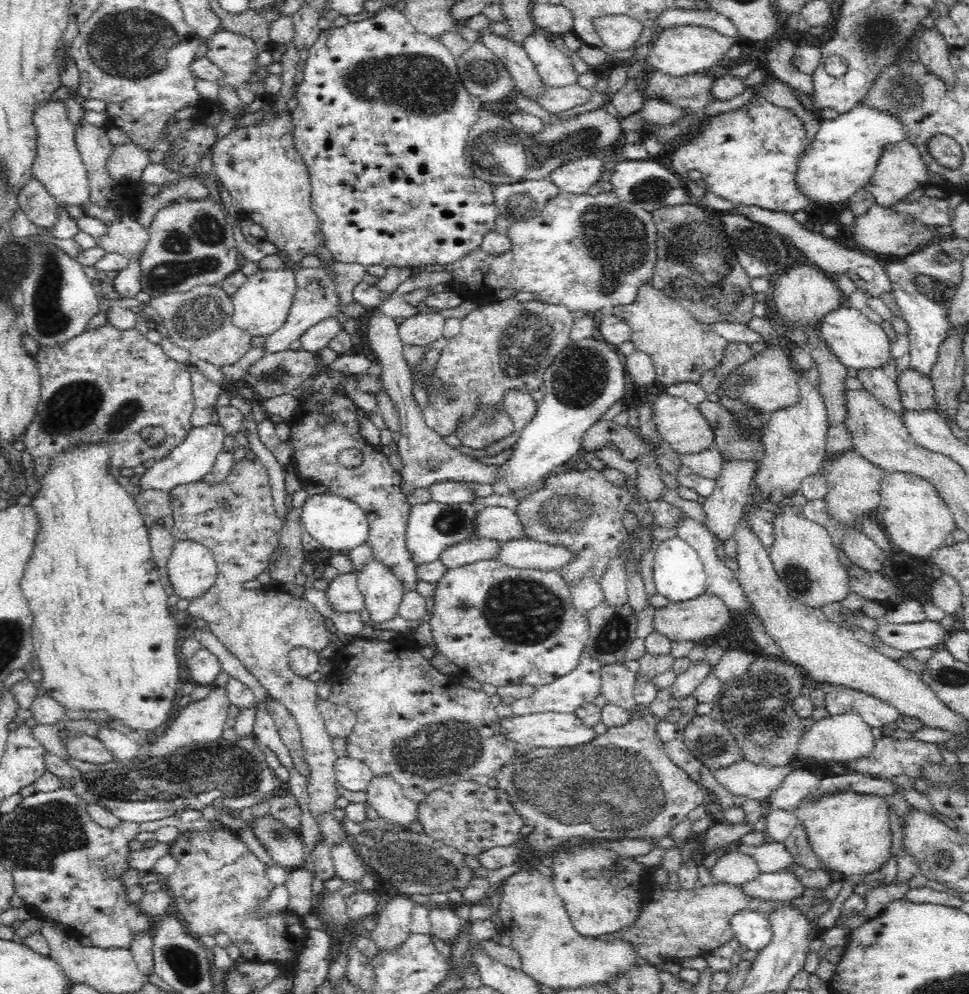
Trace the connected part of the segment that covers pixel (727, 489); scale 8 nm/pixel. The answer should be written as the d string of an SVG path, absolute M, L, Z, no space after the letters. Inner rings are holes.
M723 460L721 473L716 480L716 486L709 497L703 502L703 510L706 515L705 526L707 529L724 542L732 537L736 526L740 524L743 518L743 508L750 500L750 482L755 478L756 470L758 470L757 462L753 460Z

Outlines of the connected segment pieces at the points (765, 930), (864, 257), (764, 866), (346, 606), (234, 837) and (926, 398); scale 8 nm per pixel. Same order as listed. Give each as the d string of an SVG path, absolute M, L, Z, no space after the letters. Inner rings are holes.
M744 909L737 912L730 921L734 938L747 950L758 950L759 952L768 946L773 937L770 921L763 913Z
M735 203L737 206L730 212L738 213L748 218L752 222L761 225L766 225L772 230L776 231L782 237L791 240L791 243L803 252L803 255L812 262L818 269L829 275L834 280L846 276L852 279L856 288L868 290L873 299L878 301L882 293L893 293L892 283L890 283L890 276L886 275L886 267L880 264L880 260L872 256L865 250L860 250L852 245L844 245L834 241L834 239L824 237L820 233L814 233L802 227L802 224L794 218L793 214L787 212L774 212L773 210L766 210L759 206L746 206L744 204Z
M782 842L764 843L757 847L737 843L733 847L748 856L753 856L758 863L759 869L764 873L783 870L784 867L795 862L793 856Z
M356 572L338 573L325 590L326 598L336 612L362 612L365 598L358 588Z
M227 827L213 831L181 832L170 844L170 854L177 862L174 873L169 876L174 908L180 914L184 928L192 937L199 939L204 935L214 936L217 932L225 932L230 942L240 949L241 956L246 961L273 962L282 966L283 972L292 972L293 975L297 961L294 958L298 957L299 951L304 948L304 942L308 936L307 928L294 911L276 911L266 919L266 917L260 917L260 913L254 909L258 906L258 902L270 897L275 885L266 877L267 864L262 863L246 847L236 832L231 832Z
M909 367L897 377L898 392L905 409L922 412L934 408L934 385L928 375L916 373Z

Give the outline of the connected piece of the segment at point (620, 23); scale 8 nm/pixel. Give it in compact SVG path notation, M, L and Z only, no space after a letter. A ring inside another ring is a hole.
M626 15L602 16L594 20L596 31L603 43L612 50L628 50L641 35L643 26L635 18Z

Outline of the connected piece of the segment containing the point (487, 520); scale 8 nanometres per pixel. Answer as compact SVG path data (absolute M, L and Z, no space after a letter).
M488 506L477 511L473 536L498 541L525 538L524 529L515 511L502 506Z

